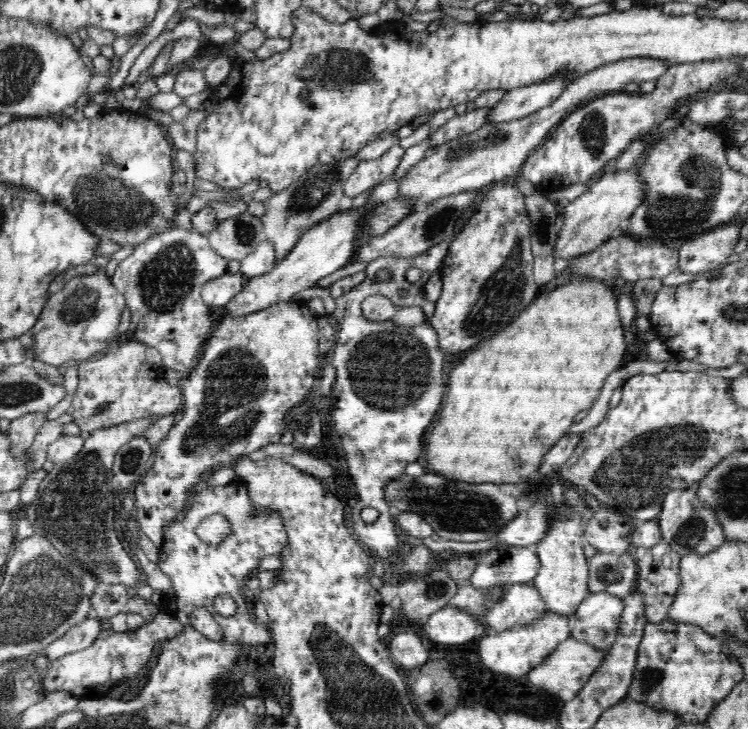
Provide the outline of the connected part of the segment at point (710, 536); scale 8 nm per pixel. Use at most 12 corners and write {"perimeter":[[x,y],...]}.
{"perimeter":[[696,485],[670,491],[662,541],[641,560],[637,588],[650,623],[666,618],[680,588],[681,556],[724,541]]}

